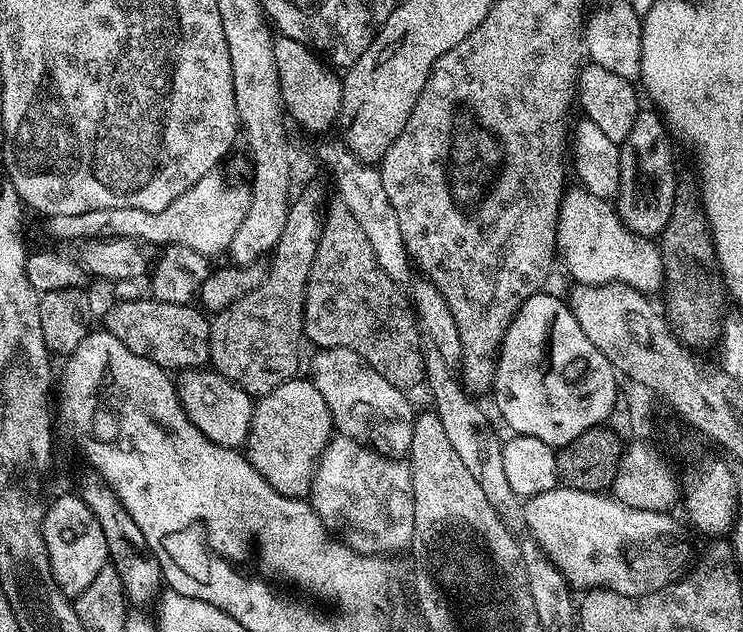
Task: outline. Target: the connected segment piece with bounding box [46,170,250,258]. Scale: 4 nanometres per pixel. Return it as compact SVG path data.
M223 171L207 172L190 190L178 194L166 210L138 210L130 206L110 206L106 210L86 210L86 214L70 214L69 216L49 216L48 232L60 240L113 240L114 238L138 238L145 244L167 246L190 246L190 250L198 250L198 254L215 258L219 252L227 253L234 242L234 234L238 234L238 226L242 226L242 218L246 218L248 209L249 185L232 184L224 181Z

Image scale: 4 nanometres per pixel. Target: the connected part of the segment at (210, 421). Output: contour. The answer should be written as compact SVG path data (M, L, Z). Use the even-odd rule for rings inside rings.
M190 368L179 373L175 381L176 397L184 407L185 414L210 438L210 442L218 442L223 448L239 449L247 435L248 422L254 406L253 397L243 392L236 384L220 375L215 370L201 370ZM208 371L208 372L204 372Z

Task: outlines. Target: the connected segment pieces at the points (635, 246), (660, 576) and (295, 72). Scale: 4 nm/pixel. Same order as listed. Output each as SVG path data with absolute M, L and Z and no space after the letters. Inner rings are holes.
M583 186L569 187L556 213L555 251L564 259L573 281L579 284L625 284L631 288L659 289L664 283L660 249L649 237L629 232L605 197L590 194Z
M555 486L545 492L538 492L527 501L524 508L524 520L528 523L528 528L532 531L531 539L540 547L548 560L561 572L564 579L574 589L591 590L593 588L609 588L612 592L617 592L623 596L645 596L646 594L664 588L673 580L677 579L685 571L684 568L684 551L688 548L688 536L684 533L684 528L675 520L674 517L668 516L667 511L651 512L645 508L631 508L621 504L619 500L608 494L599 492L590 492L582 488L569 488L567 486Z
M277 35L272 44L279 72L280 101L289 119L314 134L326 131L331 125L333 127L341 108L341 77L304 43L295 42L289 36Z

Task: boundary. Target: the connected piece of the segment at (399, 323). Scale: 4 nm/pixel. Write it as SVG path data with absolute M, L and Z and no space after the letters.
M342 203L333 204L333 208L331 205L324 217L322 238L314 254L308 284L304 288L303 335L307 339L309 336L314 343L324 348L332 348L328 350L347 350L358 354L370 366L374 366L374 370L378 370L386 382L395 388L411 390L416 383L420 384L425 379L422 335L416 323L416 313L412 311L409 297L400 293L403 292L401 285L392 281L378 264L366 234L350 211Z

